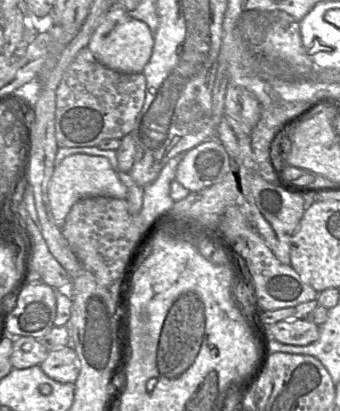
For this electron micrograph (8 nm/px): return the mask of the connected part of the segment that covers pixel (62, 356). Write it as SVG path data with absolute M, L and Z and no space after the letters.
M71 345L49 351L39 366L49 378L60 383L75 383L79 375L79 359Z

